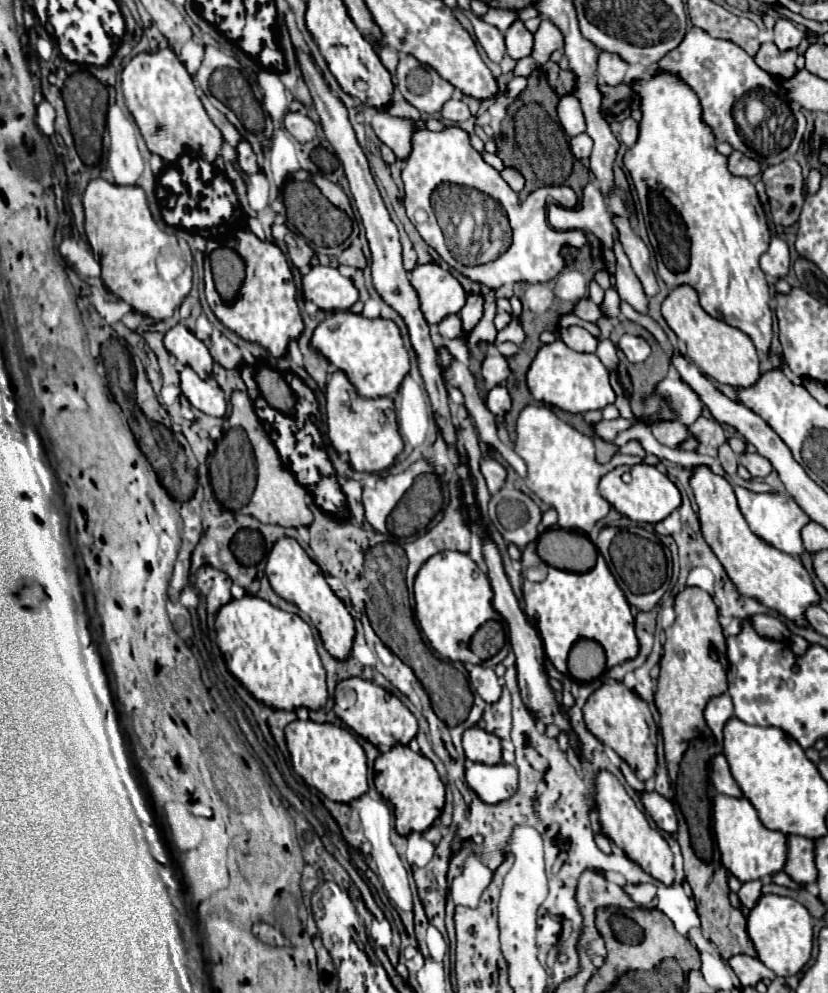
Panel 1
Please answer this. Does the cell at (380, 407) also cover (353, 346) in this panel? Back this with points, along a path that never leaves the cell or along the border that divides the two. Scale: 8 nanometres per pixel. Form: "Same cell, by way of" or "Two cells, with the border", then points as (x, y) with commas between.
Two cells, with the border (338, 369), (347, 375), (347, 378), (353, 383), (353, 386), (355, 386), (357, 392), (362, 397), (391, 397), (395, 399)

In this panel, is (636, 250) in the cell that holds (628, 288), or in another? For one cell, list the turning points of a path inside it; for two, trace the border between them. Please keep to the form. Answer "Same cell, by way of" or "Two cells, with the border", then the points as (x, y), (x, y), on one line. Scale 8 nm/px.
Two cells, with the border (615, 230), (618, 231), (620, 243), (624, 248), (625, 254), (628, 256), (631, 268), (635, 276), (639, 278), (643, 290), (649, 299)

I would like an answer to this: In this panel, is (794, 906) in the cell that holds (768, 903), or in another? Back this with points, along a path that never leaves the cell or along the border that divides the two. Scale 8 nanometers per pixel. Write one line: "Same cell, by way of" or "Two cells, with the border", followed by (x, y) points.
Same cell, by way of (780, 915)

